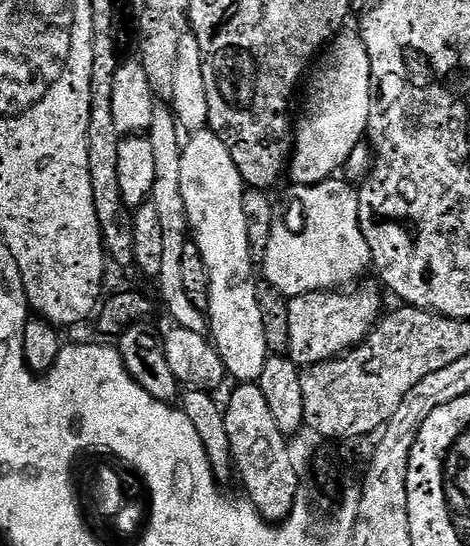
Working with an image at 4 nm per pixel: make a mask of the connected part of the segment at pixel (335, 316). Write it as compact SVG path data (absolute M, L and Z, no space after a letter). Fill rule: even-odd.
M344 293L336 299L328 299L328 303L324 303L324 299L312 299L308 295L298 295L288 299L288 312L290 313L290 343L287 357L292 359L300 369L307 369L316 363L335 359L364 342L364 338L372 332L372 328L381 318L382 307L352 307L352 303L344 307Z

